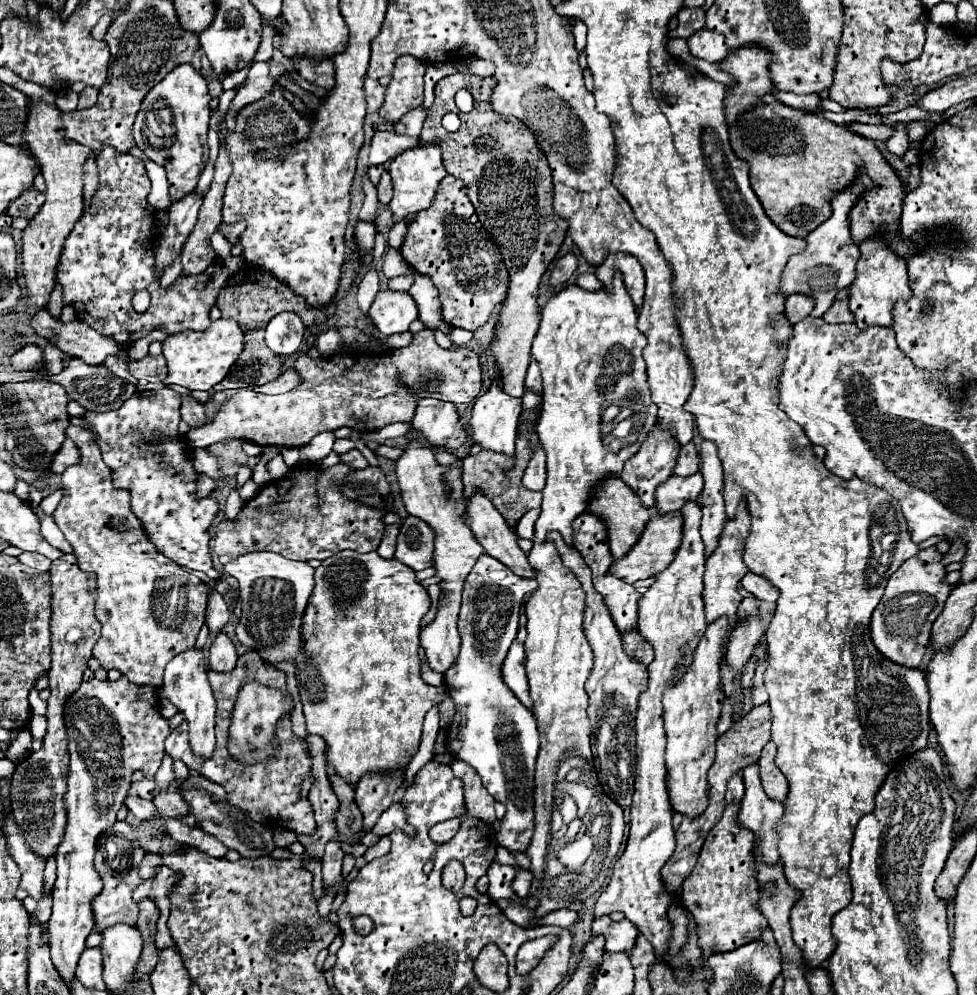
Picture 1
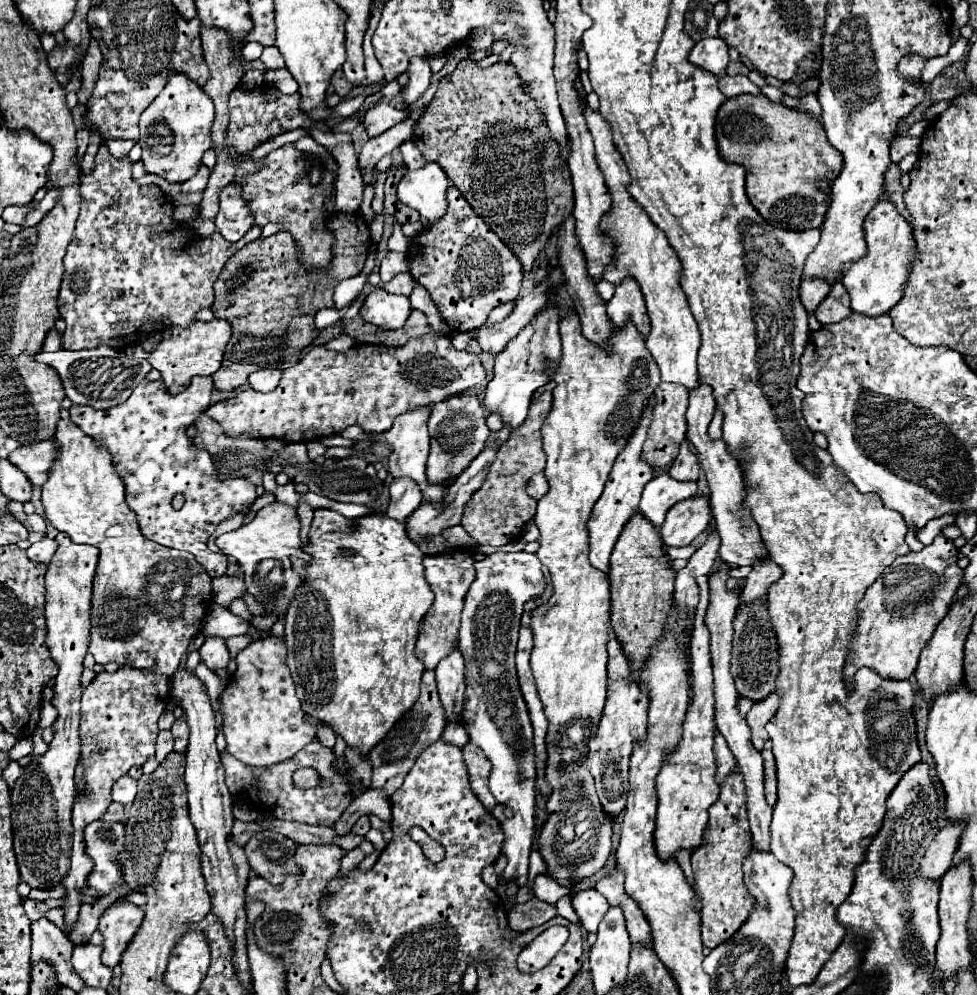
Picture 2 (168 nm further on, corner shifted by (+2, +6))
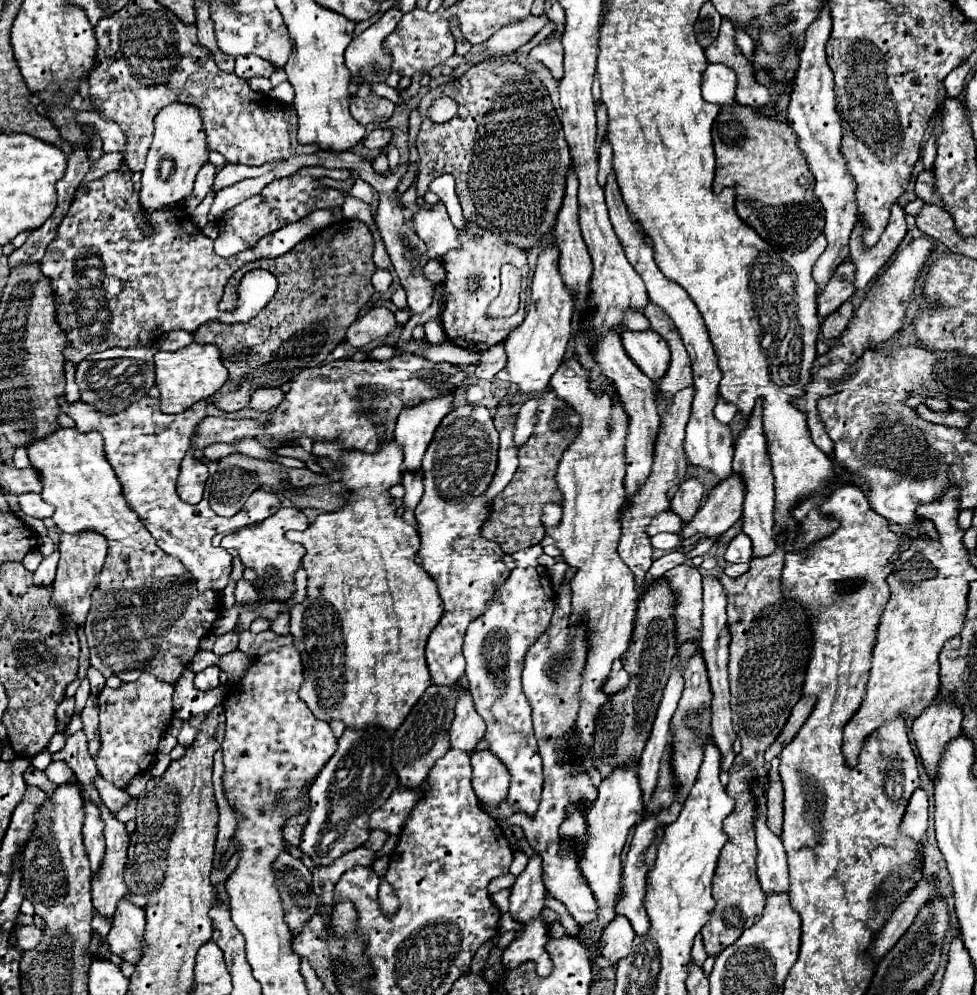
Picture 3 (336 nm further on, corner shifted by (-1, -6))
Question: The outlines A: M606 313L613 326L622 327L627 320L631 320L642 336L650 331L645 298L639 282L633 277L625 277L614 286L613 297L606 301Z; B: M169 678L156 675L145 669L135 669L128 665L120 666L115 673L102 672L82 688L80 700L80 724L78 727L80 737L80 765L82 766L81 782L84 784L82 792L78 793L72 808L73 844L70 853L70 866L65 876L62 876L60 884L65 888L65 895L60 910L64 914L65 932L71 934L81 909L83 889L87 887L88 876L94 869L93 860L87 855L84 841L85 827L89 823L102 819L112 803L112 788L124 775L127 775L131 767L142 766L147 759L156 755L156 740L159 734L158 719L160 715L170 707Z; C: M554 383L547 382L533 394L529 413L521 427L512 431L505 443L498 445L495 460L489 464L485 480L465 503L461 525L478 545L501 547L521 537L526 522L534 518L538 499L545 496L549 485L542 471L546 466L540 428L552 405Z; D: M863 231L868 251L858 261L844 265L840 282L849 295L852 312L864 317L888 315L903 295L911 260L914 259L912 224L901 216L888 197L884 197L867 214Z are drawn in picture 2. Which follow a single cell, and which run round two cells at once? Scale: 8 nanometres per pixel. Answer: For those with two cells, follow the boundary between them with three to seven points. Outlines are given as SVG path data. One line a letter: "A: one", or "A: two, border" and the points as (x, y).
A: one
B: one
C: two, border (541, 472), (536, 472), (525, 485), (526, 492), (537, 500)
D: one

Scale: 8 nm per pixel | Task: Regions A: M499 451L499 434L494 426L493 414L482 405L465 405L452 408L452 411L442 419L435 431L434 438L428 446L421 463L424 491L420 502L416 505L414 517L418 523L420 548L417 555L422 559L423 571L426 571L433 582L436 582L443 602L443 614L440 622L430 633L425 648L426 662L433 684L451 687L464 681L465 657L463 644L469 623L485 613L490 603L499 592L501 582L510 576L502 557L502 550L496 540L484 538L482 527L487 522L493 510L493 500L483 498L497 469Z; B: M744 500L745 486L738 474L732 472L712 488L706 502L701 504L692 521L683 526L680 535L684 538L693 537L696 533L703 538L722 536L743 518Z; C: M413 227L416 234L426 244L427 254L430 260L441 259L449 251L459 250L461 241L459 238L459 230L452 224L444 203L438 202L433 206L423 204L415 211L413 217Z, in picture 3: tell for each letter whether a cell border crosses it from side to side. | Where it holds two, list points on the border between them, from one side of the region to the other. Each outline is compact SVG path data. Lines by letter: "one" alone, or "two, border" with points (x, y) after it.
A: one
B: one
C: one

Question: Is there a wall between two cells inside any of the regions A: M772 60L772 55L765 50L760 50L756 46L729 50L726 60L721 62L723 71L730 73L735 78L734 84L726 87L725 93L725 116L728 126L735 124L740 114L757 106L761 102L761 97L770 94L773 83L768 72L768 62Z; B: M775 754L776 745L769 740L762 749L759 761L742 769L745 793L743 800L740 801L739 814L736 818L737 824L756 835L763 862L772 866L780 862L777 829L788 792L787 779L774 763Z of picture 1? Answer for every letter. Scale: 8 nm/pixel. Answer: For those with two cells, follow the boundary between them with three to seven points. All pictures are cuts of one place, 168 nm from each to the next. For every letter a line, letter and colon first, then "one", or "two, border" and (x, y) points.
A: one
B: two, border (758, 762), (763, 791), (772, 799), (783, 803)

